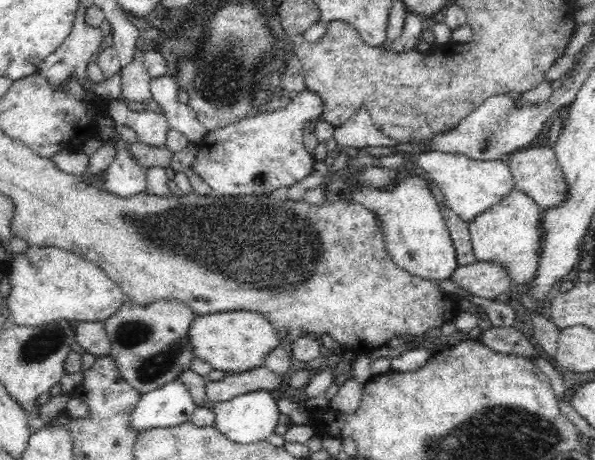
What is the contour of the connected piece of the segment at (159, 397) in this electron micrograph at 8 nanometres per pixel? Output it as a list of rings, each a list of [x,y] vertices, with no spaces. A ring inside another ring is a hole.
[[[174,379],[158,389],[144,393],[137,401],[130,416],[130,427],[139,432],[154,428],[174,427],[191,419],[197,405],[192,401],[188,388],[179,380]]]

